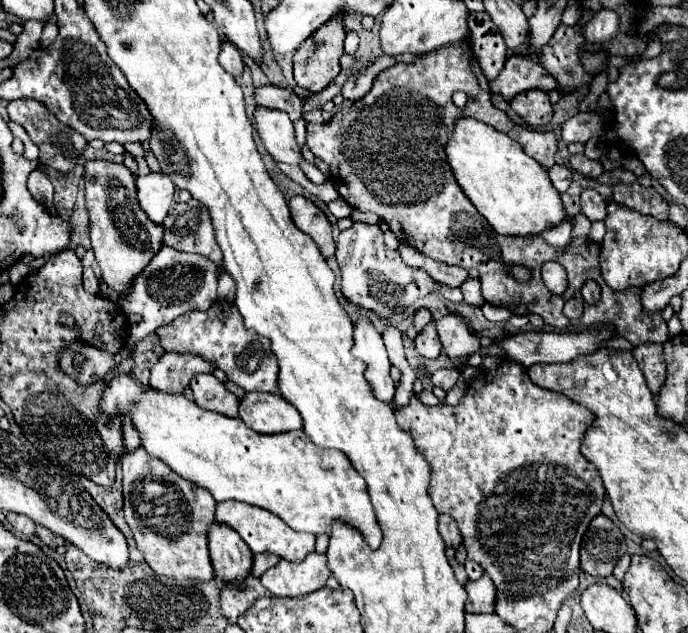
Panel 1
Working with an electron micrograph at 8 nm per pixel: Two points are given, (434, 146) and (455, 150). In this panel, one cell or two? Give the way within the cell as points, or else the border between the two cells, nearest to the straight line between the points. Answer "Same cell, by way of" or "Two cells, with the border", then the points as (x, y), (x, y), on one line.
Two cells, with the border (462, 189), (452, 174), (452, 169), (446, 158), (445, 147), (449, 137), (452, 135), (455, 121), (459, 117), (472, 117), (483, 122)

